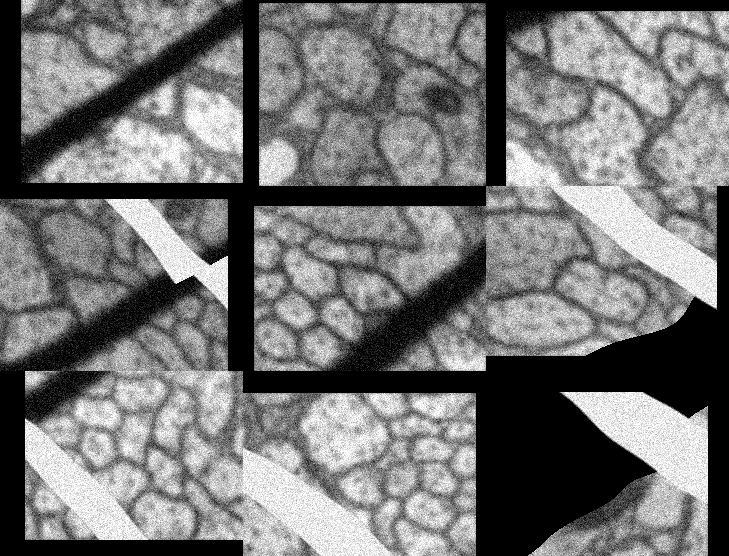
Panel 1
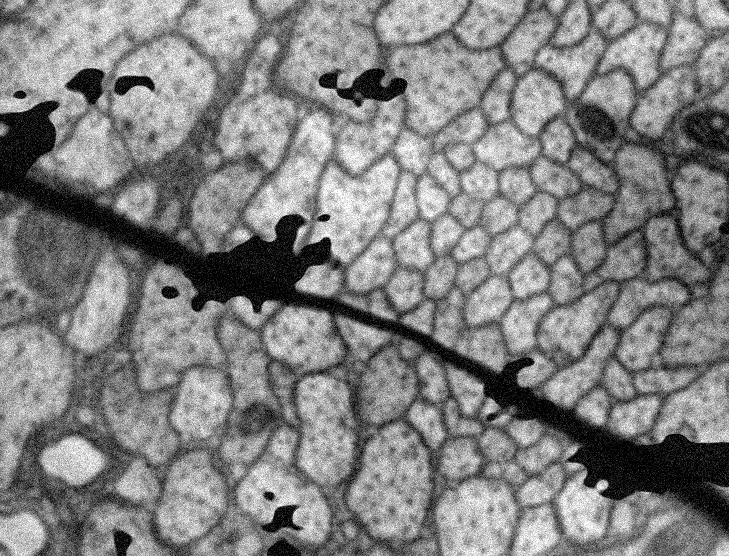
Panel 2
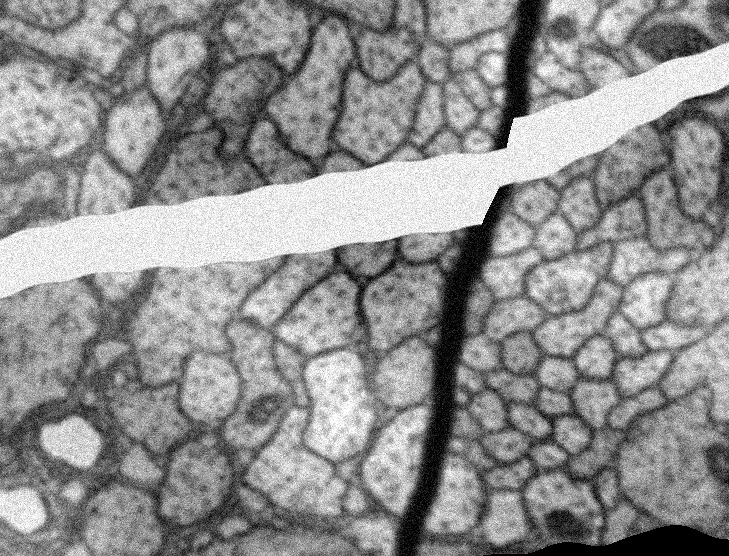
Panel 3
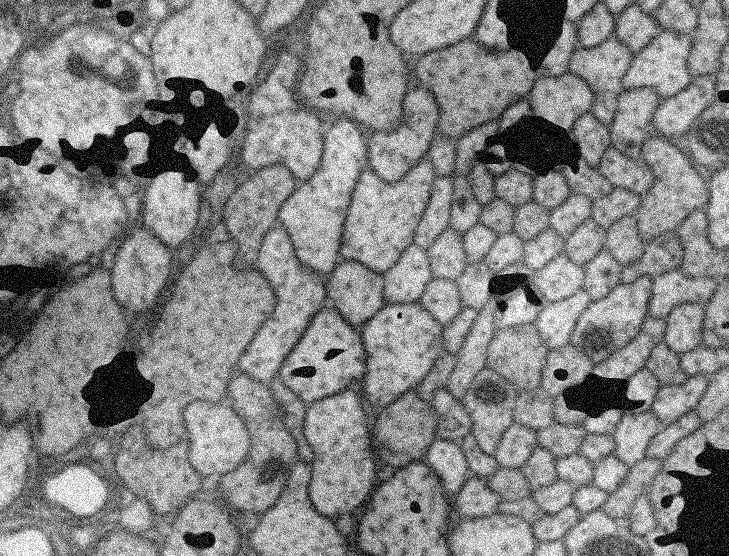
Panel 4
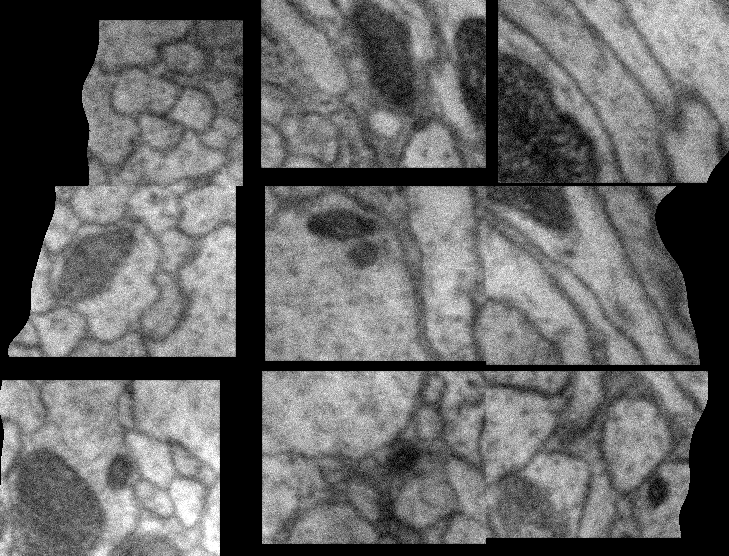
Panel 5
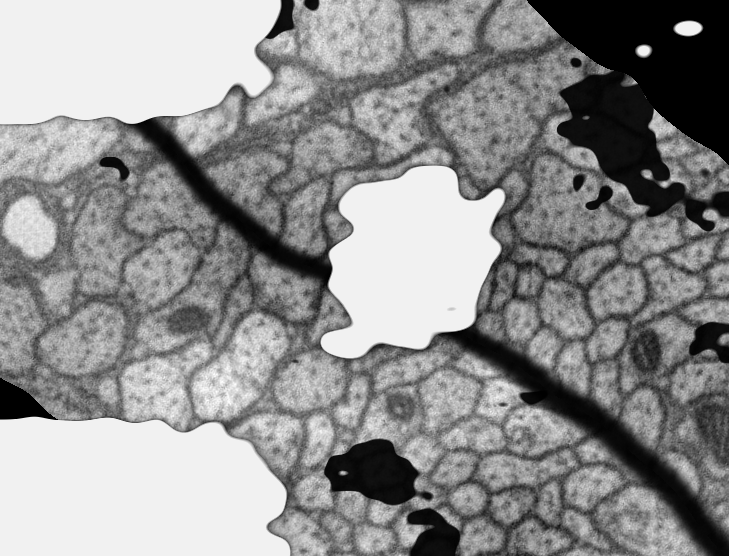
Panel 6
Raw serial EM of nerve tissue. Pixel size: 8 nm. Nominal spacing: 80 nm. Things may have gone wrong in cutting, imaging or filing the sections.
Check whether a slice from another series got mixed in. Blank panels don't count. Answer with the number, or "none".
5

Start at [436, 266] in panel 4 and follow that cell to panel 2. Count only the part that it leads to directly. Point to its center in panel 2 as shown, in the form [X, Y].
[411, 247]

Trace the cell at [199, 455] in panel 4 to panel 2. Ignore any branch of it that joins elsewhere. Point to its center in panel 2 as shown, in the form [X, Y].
[201, 402]

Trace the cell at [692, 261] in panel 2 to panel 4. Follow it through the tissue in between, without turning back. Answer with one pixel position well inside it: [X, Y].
[700, 260]

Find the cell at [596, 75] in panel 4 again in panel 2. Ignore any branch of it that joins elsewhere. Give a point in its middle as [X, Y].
[573, 66]

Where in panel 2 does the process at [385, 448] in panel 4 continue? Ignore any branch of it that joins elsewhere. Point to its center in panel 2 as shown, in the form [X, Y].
[388, 384]

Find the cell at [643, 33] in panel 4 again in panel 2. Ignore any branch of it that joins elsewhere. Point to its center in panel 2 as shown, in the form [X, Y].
[615, 18]

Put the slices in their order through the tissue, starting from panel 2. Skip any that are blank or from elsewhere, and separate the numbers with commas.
2, 6, 3, 1, 4

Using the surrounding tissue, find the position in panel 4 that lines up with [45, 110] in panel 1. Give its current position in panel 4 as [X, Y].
[31, 387]

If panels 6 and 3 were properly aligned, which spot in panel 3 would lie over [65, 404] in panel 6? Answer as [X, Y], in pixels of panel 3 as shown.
[233, 536]

